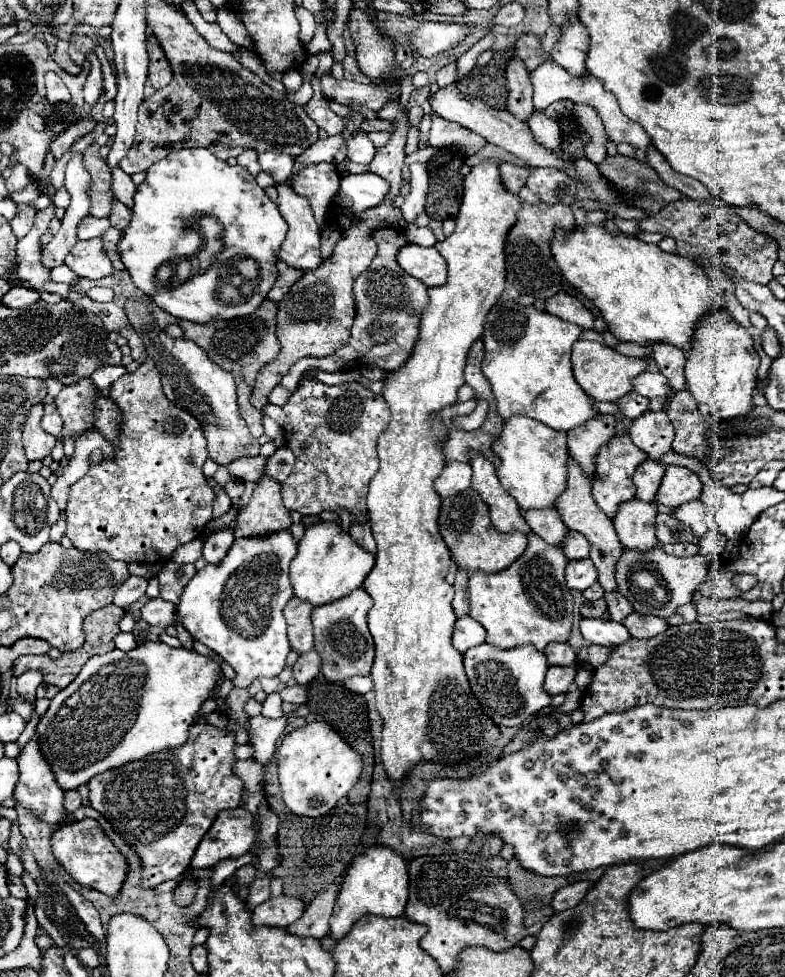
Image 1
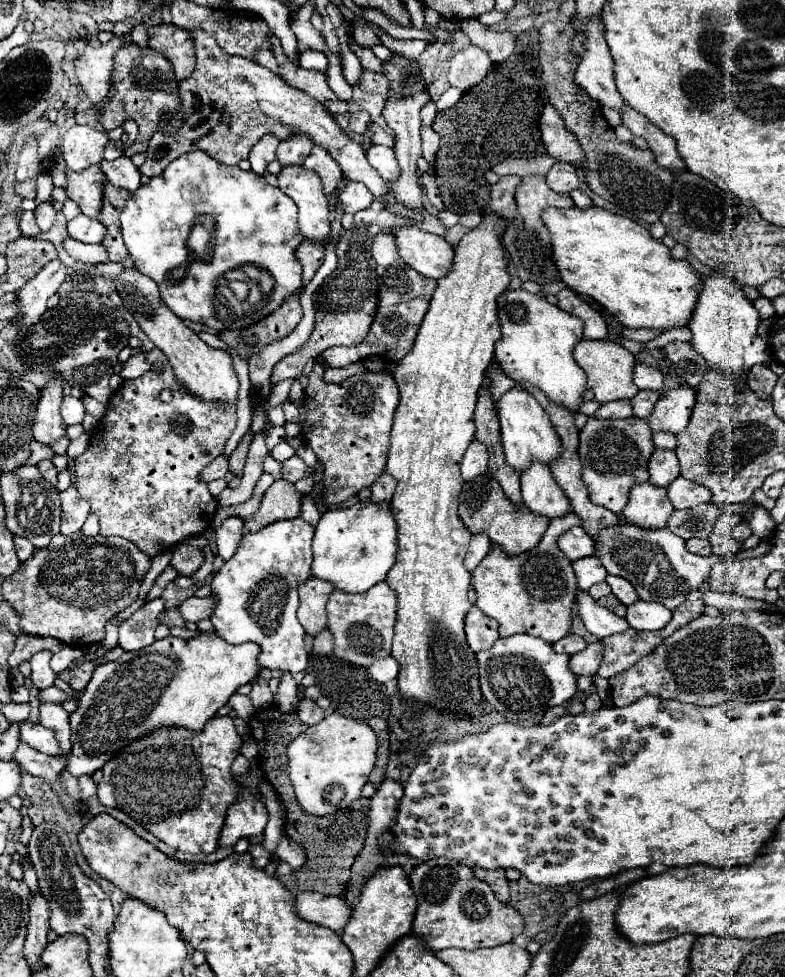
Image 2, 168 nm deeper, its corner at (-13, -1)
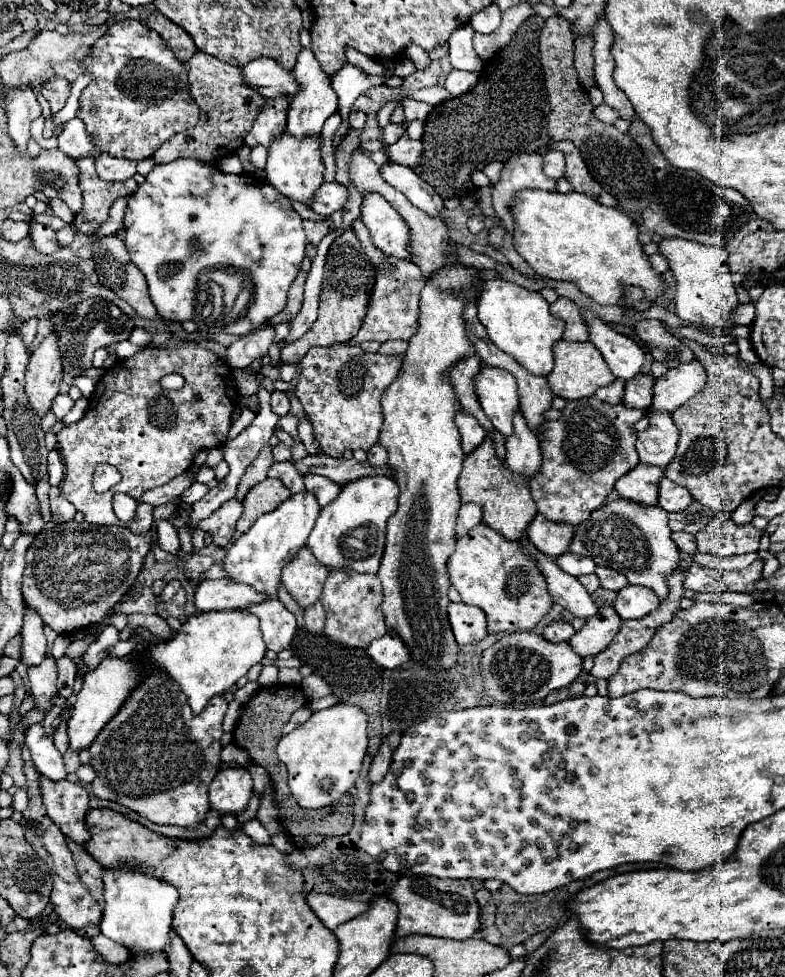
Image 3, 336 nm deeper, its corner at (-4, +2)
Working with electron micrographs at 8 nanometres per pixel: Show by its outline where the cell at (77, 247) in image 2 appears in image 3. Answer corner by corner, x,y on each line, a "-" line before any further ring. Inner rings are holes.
37,223
37,225
31,229
33,247
35,247
37,251
41,251
41,253
47,253
47,255
59,251
61,245
57,243
55,235
57,235
57,233
55,233
49,225
41,225
41,223

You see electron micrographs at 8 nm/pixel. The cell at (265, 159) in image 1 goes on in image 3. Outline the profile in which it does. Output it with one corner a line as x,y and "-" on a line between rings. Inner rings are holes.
303,49
299,53
297,65
293,69
293,75
295,75
297,83
301,85
301,91
291,101
291,107
289,107
289,113
287,113
287,127
285,127
285,131
289,135
293,135
293,137
299,137
299,139
301,137
315,137
321,131
325,119
337,109
337,95
331,89
329,77
319,67
319,61
315,59
315,55
313,55
311,49

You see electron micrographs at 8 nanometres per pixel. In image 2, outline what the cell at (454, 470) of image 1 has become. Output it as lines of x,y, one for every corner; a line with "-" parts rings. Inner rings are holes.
474,440
468,446
468,450
464,454
464,460
462,460
462,478
472,480
472,478
484,474
486,464
488,464
488,448
482,442

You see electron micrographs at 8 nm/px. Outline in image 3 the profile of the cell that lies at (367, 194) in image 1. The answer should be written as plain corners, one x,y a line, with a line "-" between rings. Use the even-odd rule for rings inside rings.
333,181
333,183
323,183
317,193
315,193
315,201
309,205
315,213
319,215
333,215
335,211
341,211
343,205
347,203
347,187
343,187
341,183

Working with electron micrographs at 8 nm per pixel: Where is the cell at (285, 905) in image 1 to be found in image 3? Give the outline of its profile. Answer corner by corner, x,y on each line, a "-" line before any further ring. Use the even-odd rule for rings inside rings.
307,893
305,901
315,911
315,915
323,921
323,925
331,931
337,925
357,917
359,913
363,913
369,907
367,903
357,903
357,901
351,901
351,899
323,895
323,893

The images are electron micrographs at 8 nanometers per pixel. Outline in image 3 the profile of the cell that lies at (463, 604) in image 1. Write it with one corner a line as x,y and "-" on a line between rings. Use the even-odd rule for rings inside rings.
461,503
457,517
457,535
467,535
473,527
481,523
481,509
475,503

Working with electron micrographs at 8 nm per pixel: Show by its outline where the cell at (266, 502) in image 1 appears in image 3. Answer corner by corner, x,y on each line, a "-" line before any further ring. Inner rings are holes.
279,479
261,481
247,493
243,501
243,515
237,521
237,531
245,533
257,521
257,517
273,511
275,507
279,507
279,503
283,503
289,497
291,491

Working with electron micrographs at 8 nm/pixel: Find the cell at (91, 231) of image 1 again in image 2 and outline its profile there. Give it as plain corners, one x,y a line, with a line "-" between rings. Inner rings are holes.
78,214
74,220
68,222
68,234
78,240
78,242
88,242
88,244
98,244
104,238
106,228
98,220
84,218

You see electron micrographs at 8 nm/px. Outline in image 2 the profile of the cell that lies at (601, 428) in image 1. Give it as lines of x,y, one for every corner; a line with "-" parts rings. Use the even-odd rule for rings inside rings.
612,400
612,402
604,402
594,416
596,418
630,418
630,414
632,414
630,400

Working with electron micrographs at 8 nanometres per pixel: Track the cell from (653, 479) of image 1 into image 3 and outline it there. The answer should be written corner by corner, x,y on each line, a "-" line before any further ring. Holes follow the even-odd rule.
647,411
651,417
651,425
647,431
639,433
637,453
643,465
667,467
675,457
679,431
669,413
663,411

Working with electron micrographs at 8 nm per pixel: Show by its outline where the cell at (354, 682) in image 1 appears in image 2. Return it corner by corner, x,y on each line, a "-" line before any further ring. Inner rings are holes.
392,656
380,658
380,660
376,660
376,662
368,668
370,676
372,676
376,682
380,682
380,684
396,678
396,676
398,676
398,670
400,670
400,666
398,666
398,662
396,662

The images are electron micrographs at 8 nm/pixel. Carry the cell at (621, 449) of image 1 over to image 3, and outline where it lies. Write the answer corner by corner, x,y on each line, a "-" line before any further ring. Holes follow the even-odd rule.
595,397
569,401
563,415
543,427
543,465
529,487
539,513
551,521
579,525
591,511
601,507
605,497
615,489
615,481
639,465
633,425
643,415
643,409
609,405

